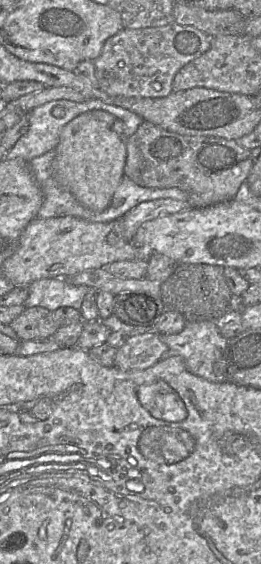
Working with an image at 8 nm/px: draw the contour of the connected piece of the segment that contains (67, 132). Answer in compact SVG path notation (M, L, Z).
M81 113L62 128L55 153L52 169L56 182L90 210L108 208L124 176L127 156L125 142L113 129L90 113Z

